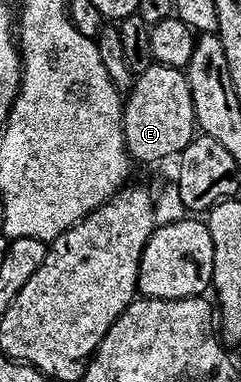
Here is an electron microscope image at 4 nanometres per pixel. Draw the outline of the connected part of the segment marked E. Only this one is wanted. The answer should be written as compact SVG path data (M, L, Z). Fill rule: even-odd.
M153 62L144 72L136 75L124 99L122 132L126 151L135 164L158 163L169 155L177 156L190 144L196 134L196 124L183 68Z

